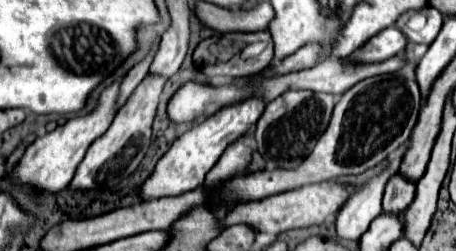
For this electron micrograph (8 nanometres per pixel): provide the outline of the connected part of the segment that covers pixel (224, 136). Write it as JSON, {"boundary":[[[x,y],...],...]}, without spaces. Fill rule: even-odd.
{"boundary":[[[248,99],[232,107],[224,107],[218,113],[214,113],[210,119],[204,119],[202,123],[196,123],[190,131],[180,135],[172,147],[162,155],[162,159],[156,163],[156,169],[152,175],[140,185],[138,199],[160,199],[160,197],[178,197],[184,195],[204,183],[206,173],[216,165],[220,155],[226,151],[226,147],[250,131],[250,127],[256,125],[260,113],[264,109],[262,99]]]}

